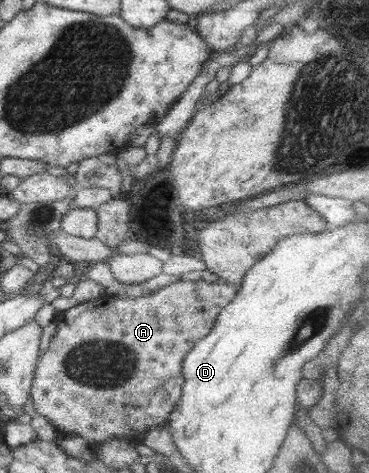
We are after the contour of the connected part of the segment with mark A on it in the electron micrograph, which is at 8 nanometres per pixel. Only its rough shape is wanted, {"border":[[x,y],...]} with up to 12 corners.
{"border":[[238,286],[57,312],[30,387],[59,437],[143,444]]}

